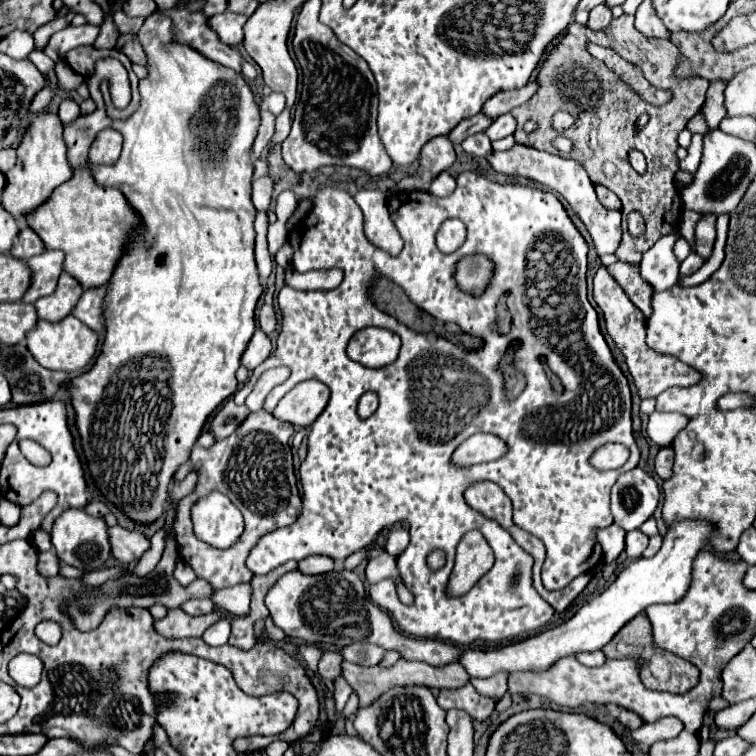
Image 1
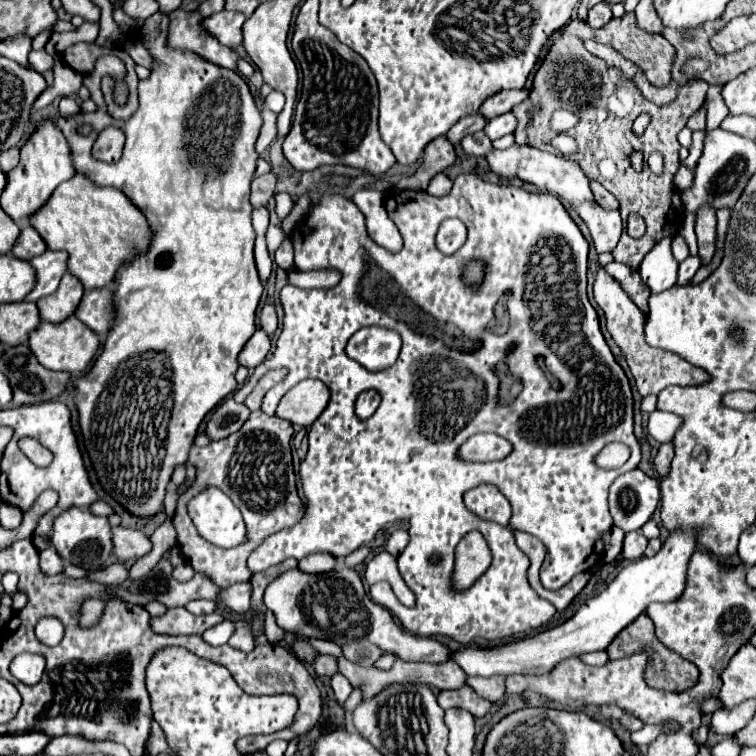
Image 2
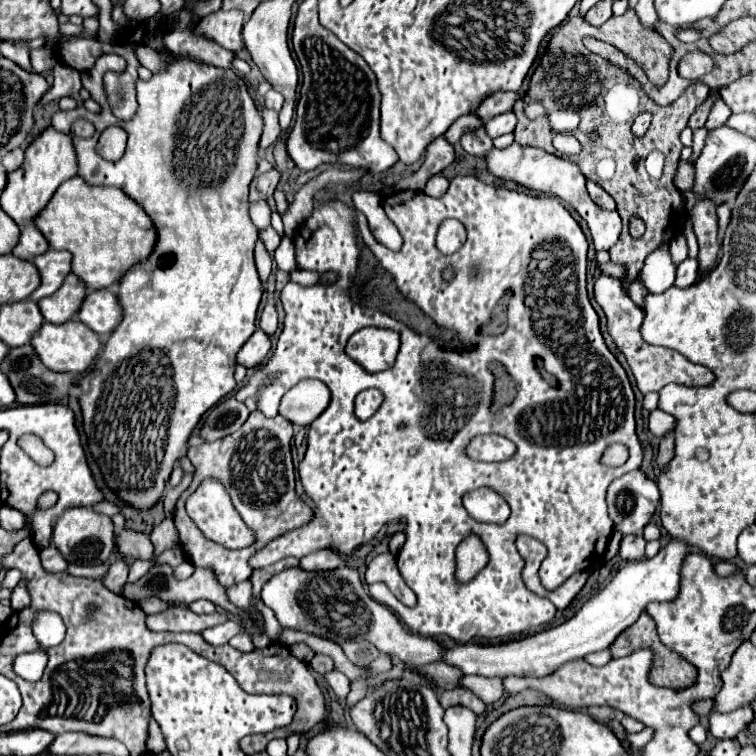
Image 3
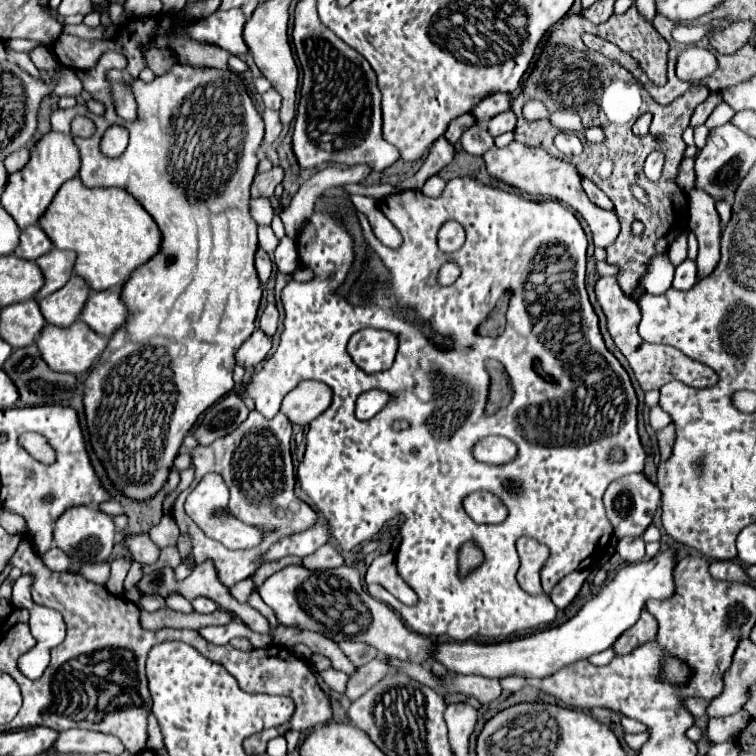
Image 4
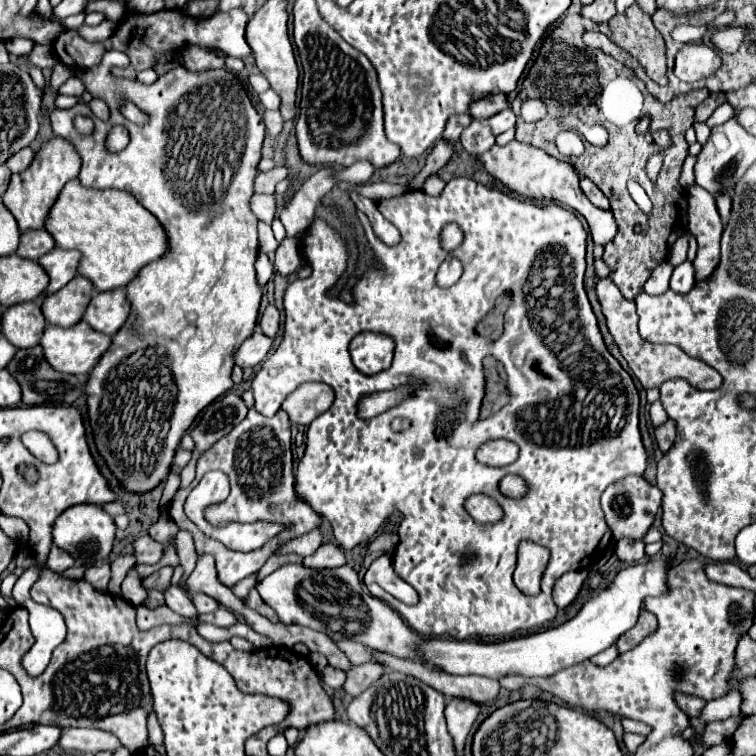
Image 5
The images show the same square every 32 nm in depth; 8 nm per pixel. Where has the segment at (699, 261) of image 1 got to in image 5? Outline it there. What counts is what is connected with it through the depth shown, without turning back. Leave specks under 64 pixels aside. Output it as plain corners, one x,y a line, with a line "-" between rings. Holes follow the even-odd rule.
690,260
682,262
680,266
674,268
674,274
672,274
672,280
670,280
670,288
676,290
676,292
690,292
690,288
696,284
696,278
694,278
694,264

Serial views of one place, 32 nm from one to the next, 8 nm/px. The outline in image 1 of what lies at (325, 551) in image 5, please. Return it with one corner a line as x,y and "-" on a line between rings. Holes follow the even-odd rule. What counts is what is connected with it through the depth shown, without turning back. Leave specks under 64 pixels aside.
308,556
302,562
298,562
298,570
308,576
326,574
326,572
332,572
332,568
334,568
334,562
328,560
326,556

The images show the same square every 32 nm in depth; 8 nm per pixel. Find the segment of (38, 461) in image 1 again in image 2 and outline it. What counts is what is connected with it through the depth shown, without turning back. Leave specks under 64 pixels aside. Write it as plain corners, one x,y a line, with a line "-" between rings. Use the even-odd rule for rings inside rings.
24,437
18,441
24,455
28,456
36,466
48,466
52,462
52,454
34,438

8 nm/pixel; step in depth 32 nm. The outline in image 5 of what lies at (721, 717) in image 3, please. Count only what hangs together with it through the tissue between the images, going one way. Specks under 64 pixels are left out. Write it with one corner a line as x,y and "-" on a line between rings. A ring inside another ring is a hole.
738,714
738,716
732,716
732,718
726,718
726,720
714,720
714,722
708,722
704,732
700,734
700,742
710,748
710,746
716,746
716,744
722,744
722,742
730,742
732,740
732,734
736,732
736,728
740,726
740,720
744,718
744,714

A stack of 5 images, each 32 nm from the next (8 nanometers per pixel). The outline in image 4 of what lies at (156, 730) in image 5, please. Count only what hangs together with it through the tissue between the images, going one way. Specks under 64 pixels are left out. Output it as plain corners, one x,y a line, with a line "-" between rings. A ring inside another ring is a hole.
152,714
148,718
148,748
150,750
162,750
164,748
160,726
158,726
158,722
156,722
156,718

